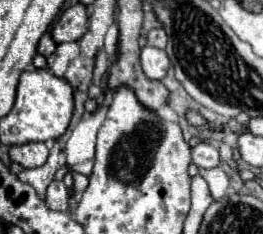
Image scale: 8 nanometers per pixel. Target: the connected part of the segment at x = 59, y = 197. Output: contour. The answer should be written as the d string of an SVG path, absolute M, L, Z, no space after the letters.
M52 182L48 186L48 192L46 192L46 206L50 210L60 210L60 212L66 212L68 210L68 188L64 186L64 182Z

